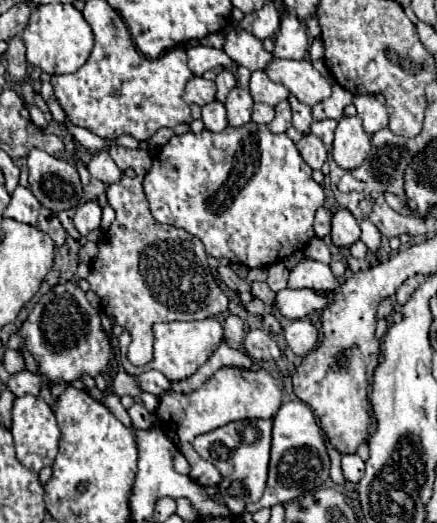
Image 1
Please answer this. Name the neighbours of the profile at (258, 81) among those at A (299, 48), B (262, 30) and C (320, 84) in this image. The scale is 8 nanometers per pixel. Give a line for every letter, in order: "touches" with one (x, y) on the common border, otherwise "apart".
A: apart
B: apart
C: touches (276, 82)

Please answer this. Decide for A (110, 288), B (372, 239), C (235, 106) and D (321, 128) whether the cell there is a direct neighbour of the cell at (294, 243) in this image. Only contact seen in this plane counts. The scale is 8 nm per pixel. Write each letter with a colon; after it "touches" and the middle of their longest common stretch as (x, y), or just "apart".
A: touches (170, 225)
B: apart
C: touches (239, 125)
D: apart

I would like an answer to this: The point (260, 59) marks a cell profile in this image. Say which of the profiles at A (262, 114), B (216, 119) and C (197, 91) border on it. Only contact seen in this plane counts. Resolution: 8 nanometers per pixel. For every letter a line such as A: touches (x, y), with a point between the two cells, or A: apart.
A: apart
B: apart
C: apart

